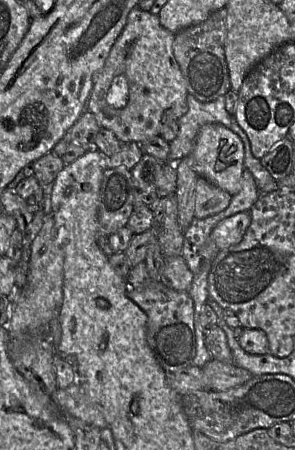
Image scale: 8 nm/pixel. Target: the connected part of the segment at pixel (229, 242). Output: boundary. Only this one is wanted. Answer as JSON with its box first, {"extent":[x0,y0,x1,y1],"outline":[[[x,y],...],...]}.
{"extent":[210,212,251,252],"outline":[[[239,212],[220,221],[210,234],[219,252],[240,243],[251,223],[250,212]]]}

